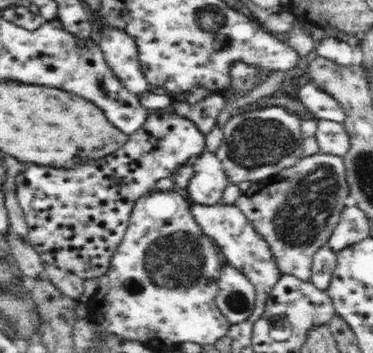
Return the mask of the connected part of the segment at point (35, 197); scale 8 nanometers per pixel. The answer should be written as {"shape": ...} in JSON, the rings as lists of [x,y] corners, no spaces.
{"shape":[[[155,110],[155,112],[150,111],[146,124],[143,125],[137,133],[130,135],[130,139],[122,147],[119,147],[119,150],[116,150],[114,153],[107,154],[101,159],[89,160],[89,162],[81,162],[77,164],[77,166],[71,167],[54,167],[35,164],[31,165],[29,170],[17,179],[16,184],[18,201],[20,208],[23,209],[28,227],[25,237],[39,253],[40,259],[43,263],[55,263],[55,266],[60,266],[65,270],[71,271],[73,274],[79,275],[79,278],[82,278],[83,280],[89,280],[89,278],[97,278],[107,274],[113,255],[115,254],[115,250],[117,250],[117,247],[119,244],[121,244],[127,228],[129,227],[130,214],[135,201],[139,200],[139,198],[141,198],[143,195],[147,195],[150,191],[157,190],[155,183],[158,180],[161,180],[161,178],[171,177],[171,174],[173,174],[173,172],[175,172],[179,166],[190,161],[193,162],[194,159],[205,153],[205,150],[207,149],[205,135],[206,133],[203,132],[191,119],[178,116],[170,110]]]}

